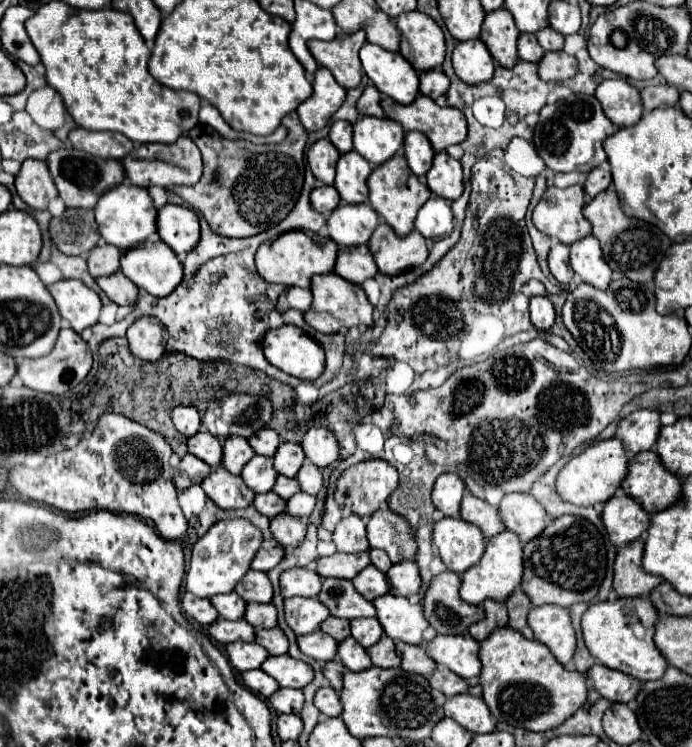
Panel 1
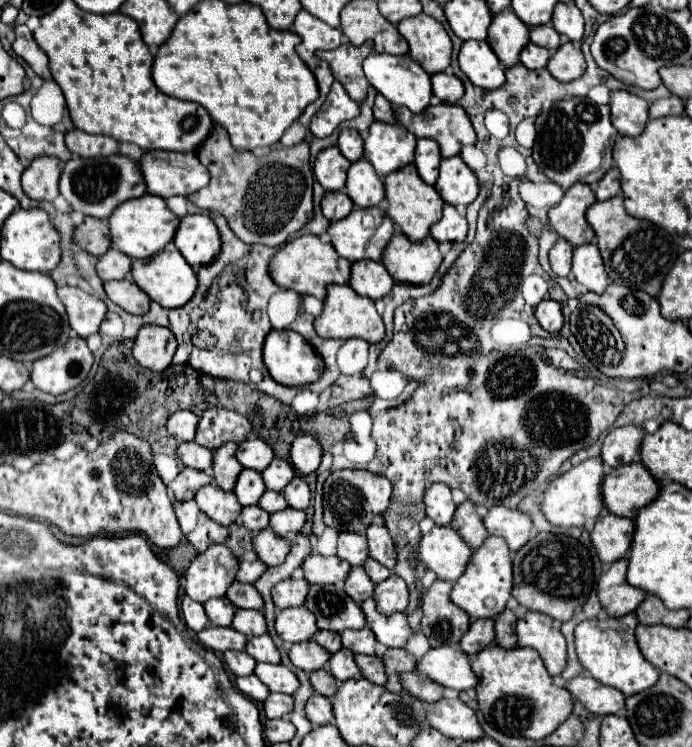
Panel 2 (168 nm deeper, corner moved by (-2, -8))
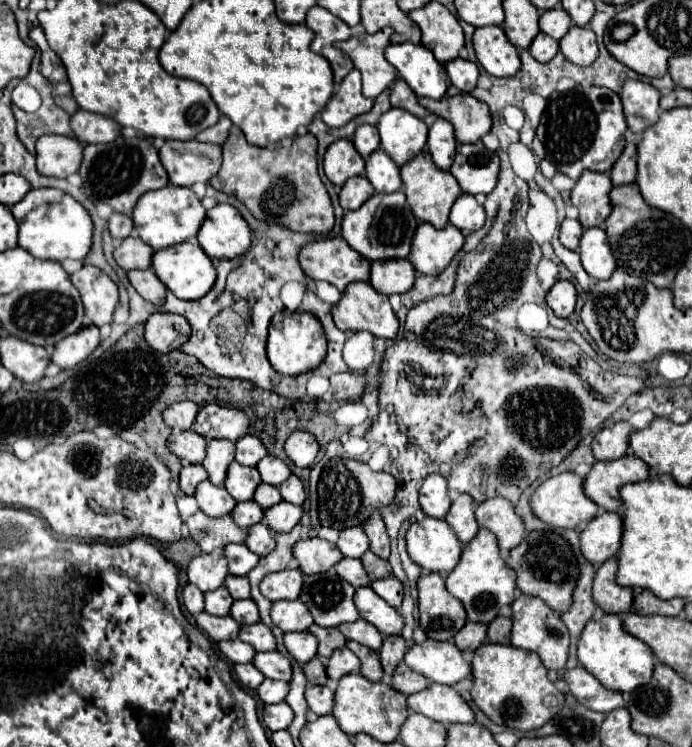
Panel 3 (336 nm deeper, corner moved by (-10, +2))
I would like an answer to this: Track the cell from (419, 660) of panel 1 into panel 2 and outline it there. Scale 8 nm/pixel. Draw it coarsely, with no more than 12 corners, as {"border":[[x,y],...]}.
{"border":[[386,650],[386,690],[402,692],[400,674],[418,660],[406,650]]}

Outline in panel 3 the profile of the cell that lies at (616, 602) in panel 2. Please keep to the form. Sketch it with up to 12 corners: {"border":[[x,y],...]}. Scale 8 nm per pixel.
{"border":[[616,558],[598,566],[592,600],[606,614],[624,614],[632,590],[616,582]]}

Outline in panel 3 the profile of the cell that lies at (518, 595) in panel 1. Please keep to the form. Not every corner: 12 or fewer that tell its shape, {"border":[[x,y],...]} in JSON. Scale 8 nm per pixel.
{"border":[[496,616],[488,624],[490,644],[508,644],[510,618]]}

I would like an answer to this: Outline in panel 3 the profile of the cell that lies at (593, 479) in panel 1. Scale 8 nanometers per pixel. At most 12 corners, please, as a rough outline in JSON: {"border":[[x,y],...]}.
{"border":[[562,472],[530,496],[538,520],[584,530],[598,506],[582,478]]}

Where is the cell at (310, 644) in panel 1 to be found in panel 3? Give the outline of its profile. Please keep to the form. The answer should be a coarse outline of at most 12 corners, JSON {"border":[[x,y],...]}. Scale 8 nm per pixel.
{"border":[[308,632],[284,634],[294,660],[306,664],[316,656],[318,640]]}

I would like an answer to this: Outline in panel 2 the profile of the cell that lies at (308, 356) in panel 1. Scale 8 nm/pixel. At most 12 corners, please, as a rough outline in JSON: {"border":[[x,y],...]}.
{"border":[[292,330],[266,336],[264,364],[282,386],[308,386],[322,358]]}

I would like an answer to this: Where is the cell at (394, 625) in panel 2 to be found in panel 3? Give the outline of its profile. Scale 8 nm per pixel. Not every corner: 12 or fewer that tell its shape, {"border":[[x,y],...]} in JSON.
{"border":[[370,586],[356,590],[362,620],[380,634],[402,632],[402,616]]}

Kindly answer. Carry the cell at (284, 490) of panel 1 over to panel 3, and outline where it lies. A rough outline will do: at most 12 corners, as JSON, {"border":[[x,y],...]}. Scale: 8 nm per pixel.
{"border":[[260,484],[254,502],[266,510],[282,502],[276,486]]}

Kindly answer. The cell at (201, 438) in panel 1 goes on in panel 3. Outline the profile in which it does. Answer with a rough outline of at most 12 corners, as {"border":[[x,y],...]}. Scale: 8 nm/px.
{"border":[[194,430],[172,432],[168,450],[202,464],[206,440]]}

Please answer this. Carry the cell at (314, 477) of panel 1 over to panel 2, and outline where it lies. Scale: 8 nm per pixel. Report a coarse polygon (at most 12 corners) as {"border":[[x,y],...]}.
{"border":[[294,476],[284,488],[292,508],[306,510],[310,504],[310,486],[302,476]]}

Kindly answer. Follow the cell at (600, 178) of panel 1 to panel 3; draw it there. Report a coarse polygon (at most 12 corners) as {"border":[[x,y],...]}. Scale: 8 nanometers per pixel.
{"border":[[628,142],[610,172],[614,186],[636,180],[636,142]]}

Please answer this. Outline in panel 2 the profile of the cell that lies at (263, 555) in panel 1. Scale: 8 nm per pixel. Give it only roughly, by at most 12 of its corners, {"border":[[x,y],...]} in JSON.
{"border":[[240,560],[236,580],[252,584],[266,566],[256,560]]}

